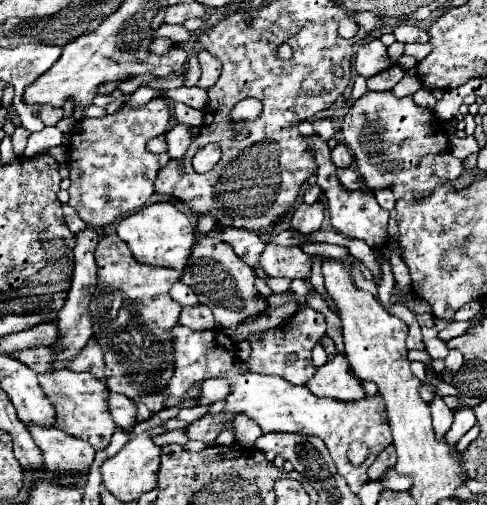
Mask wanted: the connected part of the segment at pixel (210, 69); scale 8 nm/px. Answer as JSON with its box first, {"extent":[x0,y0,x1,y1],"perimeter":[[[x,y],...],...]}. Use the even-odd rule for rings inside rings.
{"extent":[198,50,222,90],"perimeter":[[[202,50],[202,52],[198,54],[198,60],[200,60],[200,68],[202,68],[202,76],[200,76],[200,80],[198,80],[198,86],[204,88],[204,90],[208,90],[208,88],[214,86],[214,82],[218,80],[222,66],[220,66],[220,62],[218,62],[210,52],[206,52],[206,50]]]}

